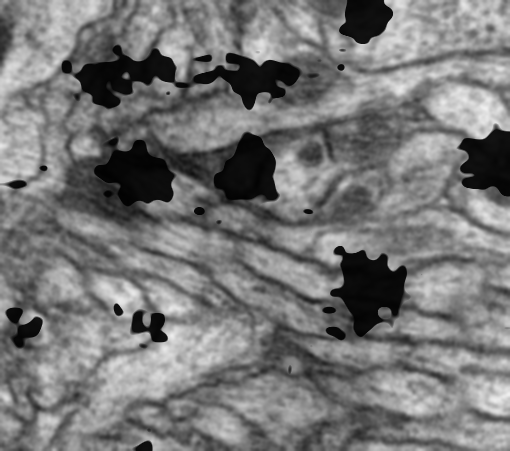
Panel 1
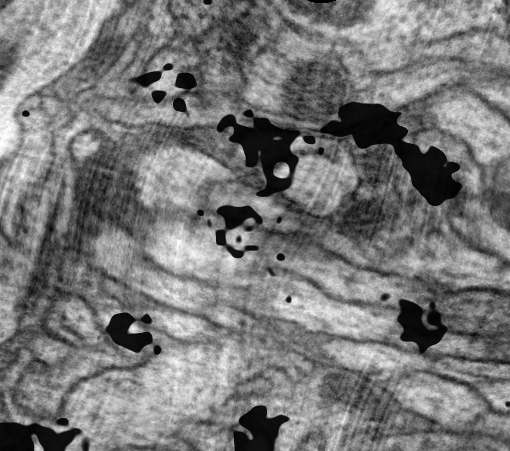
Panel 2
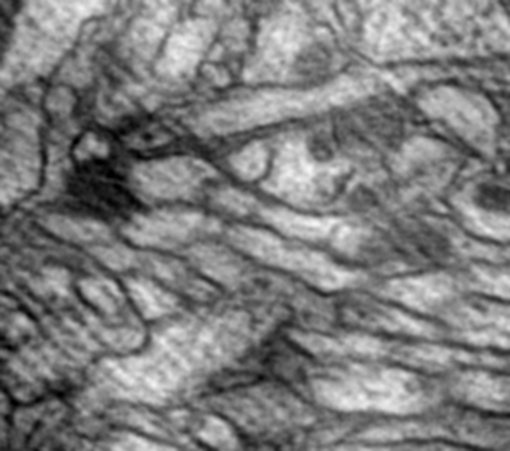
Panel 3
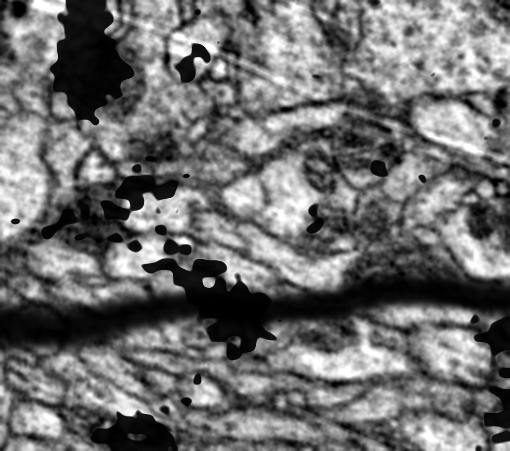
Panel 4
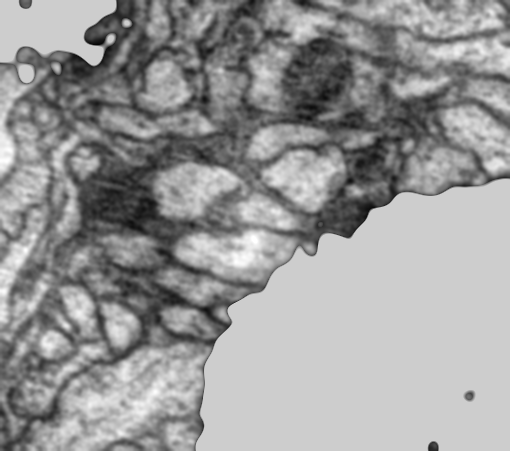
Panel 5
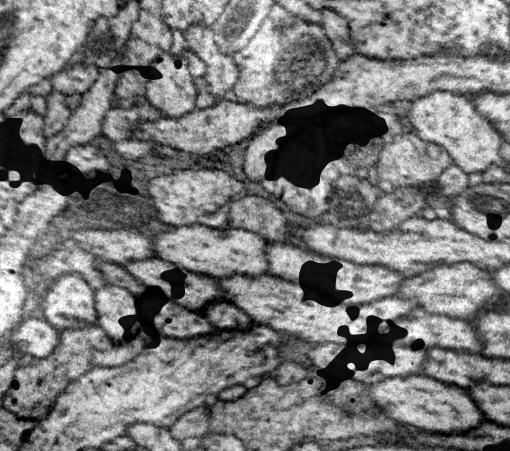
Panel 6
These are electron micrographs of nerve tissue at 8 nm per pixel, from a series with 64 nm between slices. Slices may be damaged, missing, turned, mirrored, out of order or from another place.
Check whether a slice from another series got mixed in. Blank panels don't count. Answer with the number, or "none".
none

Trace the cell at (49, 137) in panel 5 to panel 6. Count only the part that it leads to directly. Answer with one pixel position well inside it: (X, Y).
(57, 113)

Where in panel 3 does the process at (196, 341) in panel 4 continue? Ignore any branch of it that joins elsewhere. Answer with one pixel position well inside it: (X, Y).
(225, 381)

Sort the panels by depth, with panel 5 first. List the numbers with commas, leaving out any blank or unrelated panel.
5, 2, 6, 1, 3, 4

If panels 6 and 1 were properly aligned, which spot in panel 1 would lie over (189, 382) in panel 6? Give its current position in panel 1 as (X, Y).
(194, 364)

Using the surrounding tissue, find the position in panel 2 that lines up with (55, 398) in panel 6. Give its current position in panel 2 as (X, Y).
(67, 392)

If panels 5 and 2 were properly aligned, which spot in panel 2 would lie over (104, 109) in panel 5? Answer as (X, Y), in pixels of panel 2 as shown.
(106, 102)

